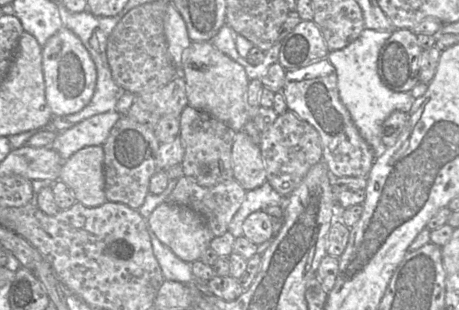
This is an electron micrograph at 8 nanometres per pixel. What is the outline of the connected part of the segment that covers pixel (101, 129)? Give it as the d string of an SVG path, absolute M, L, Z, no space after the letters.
M116 111L91 116L67 130L58 132L50 147L65 161L84 147L102 146L120 116Z

